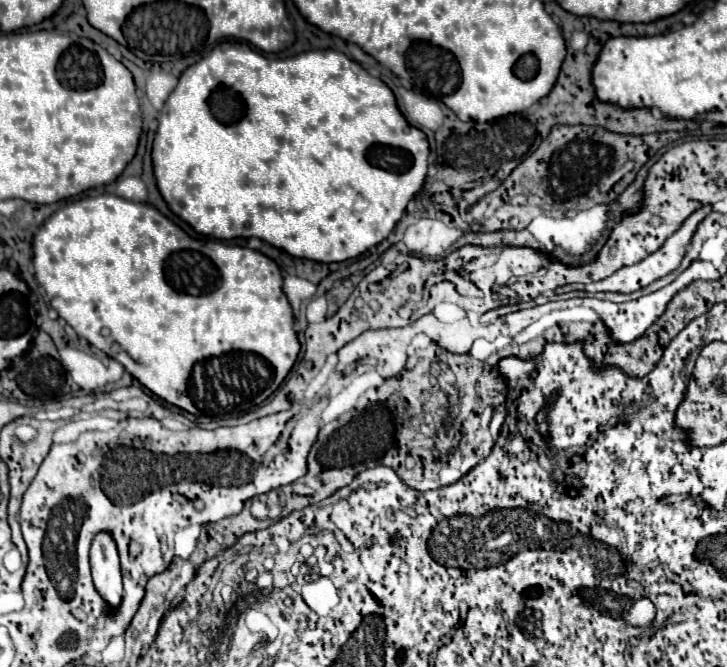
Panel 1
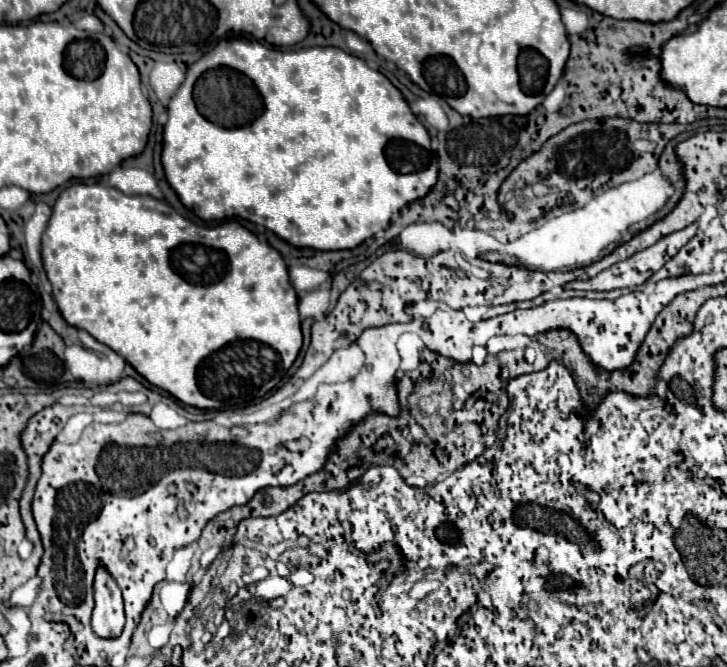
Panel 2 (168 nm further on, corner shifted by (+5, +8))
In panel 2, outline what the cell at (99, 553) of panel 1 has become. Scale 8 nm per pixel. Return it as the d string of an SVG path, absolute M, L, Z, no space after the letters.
M97 569L95 575L95 609L91 625L95 635L103 639L119 637L125 625L121 591L105 569Z

